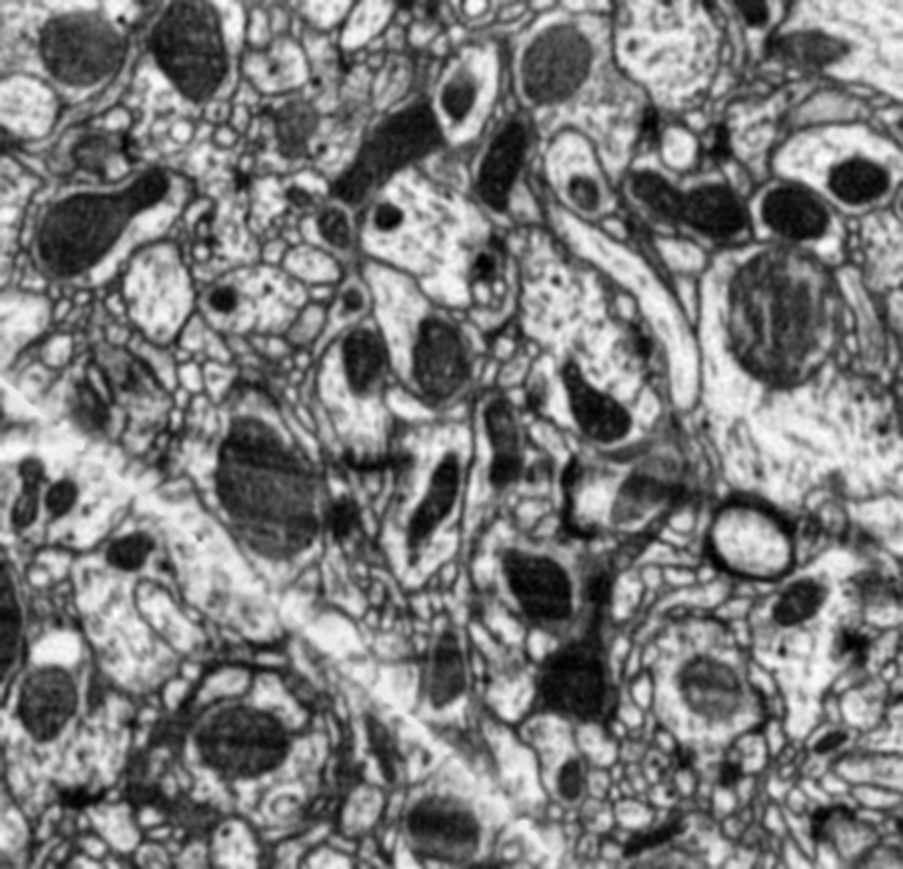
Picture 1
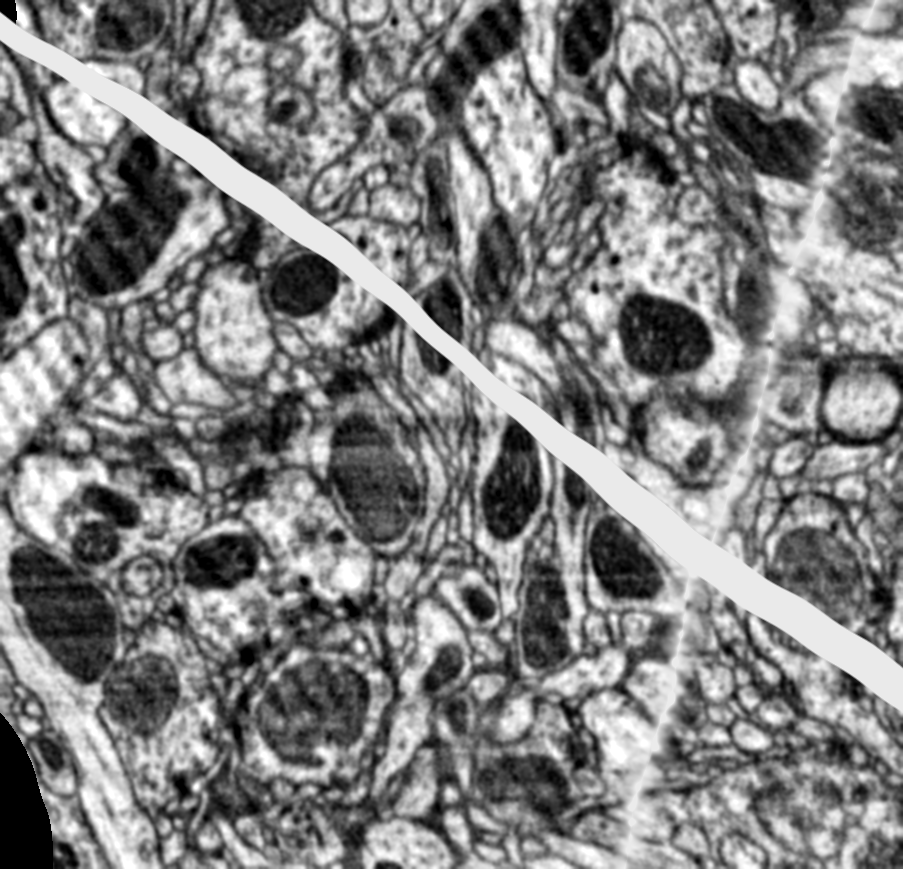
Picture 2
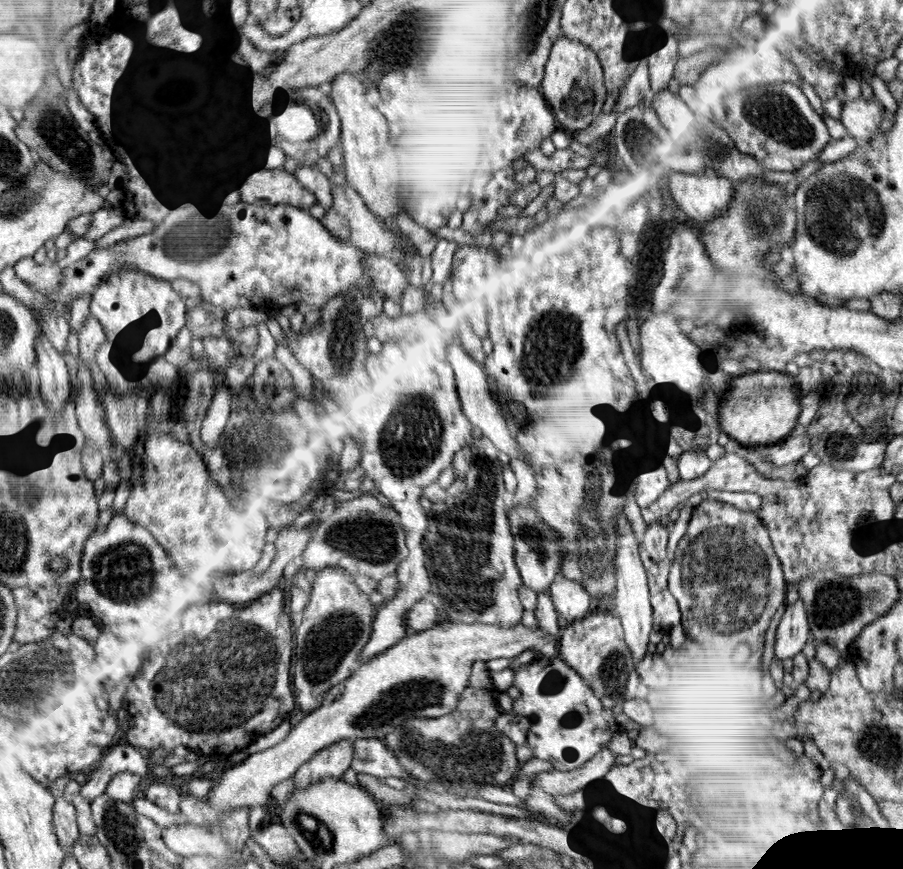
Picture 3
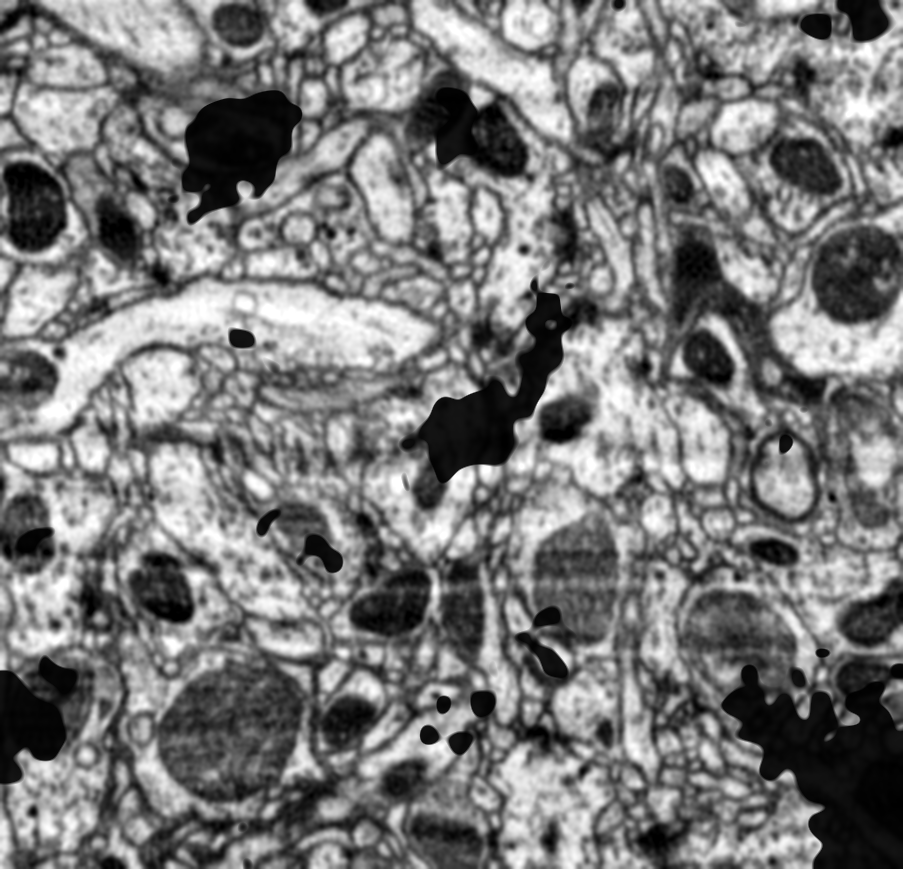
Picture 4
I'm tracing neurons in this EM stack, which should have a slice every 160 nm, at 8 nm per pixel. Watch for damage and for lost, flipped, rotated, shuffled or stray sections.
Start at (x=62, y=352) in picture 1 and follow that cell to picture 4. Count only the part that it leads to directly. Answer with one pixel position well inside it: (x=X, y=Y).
(x=91, y=441)

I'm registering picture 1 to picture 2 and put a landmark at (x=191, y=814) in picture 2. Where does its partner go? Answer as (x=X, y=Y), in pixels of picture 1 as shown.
(x=84, y=840)

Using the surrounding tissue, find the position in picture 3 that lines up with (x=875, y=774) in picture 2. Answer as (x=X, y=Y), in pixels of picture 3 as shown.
(x=782, y=757)

